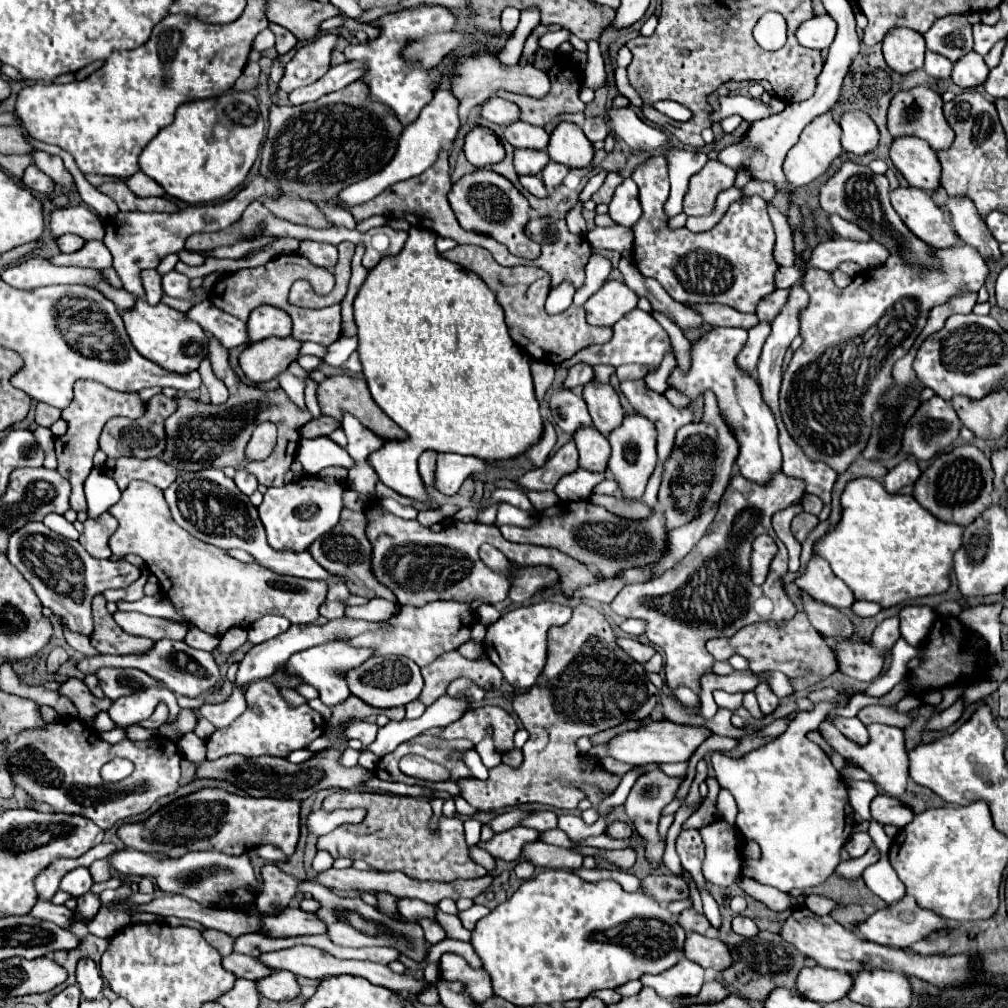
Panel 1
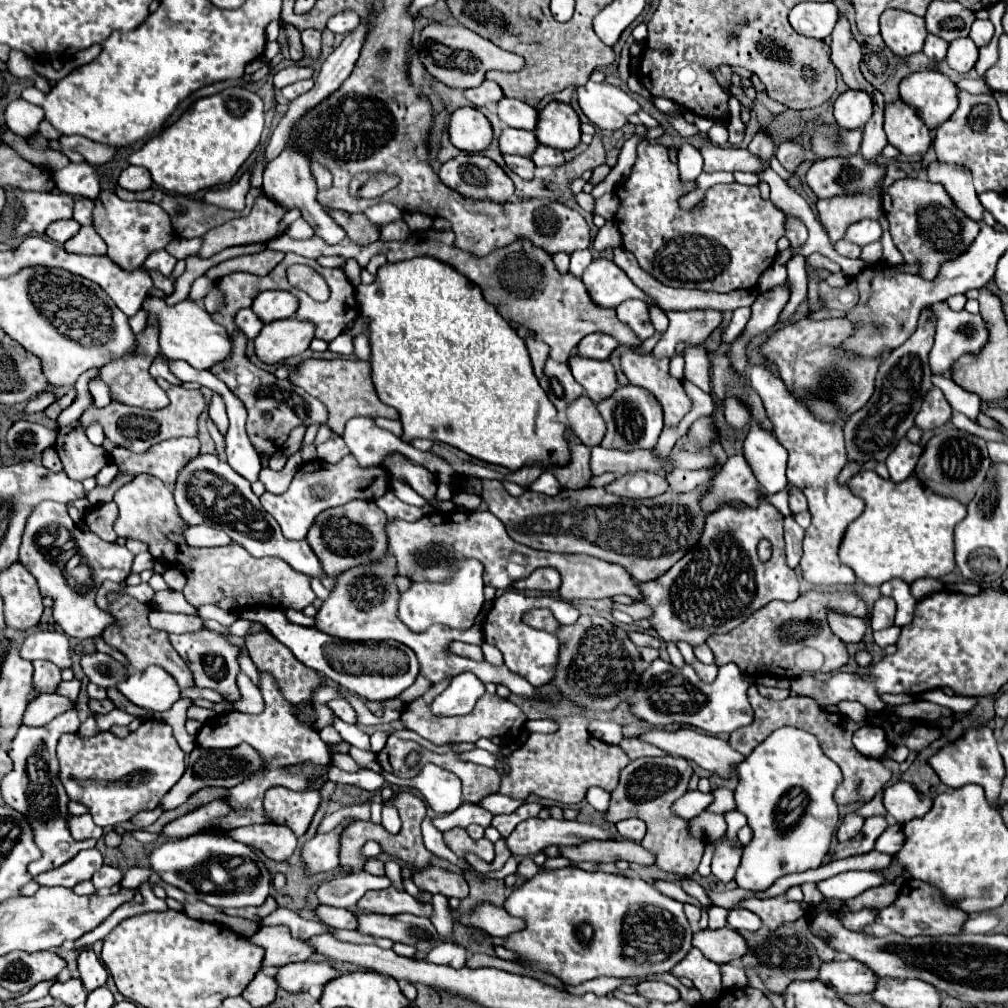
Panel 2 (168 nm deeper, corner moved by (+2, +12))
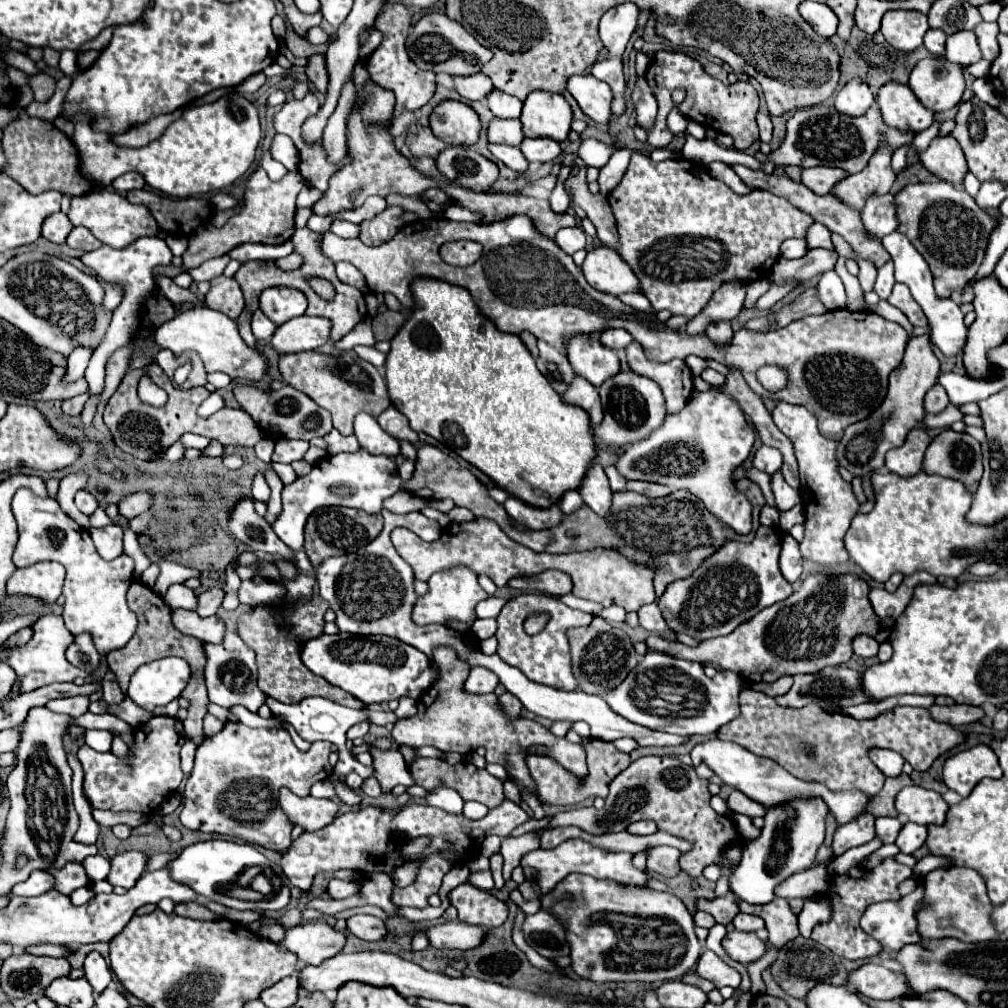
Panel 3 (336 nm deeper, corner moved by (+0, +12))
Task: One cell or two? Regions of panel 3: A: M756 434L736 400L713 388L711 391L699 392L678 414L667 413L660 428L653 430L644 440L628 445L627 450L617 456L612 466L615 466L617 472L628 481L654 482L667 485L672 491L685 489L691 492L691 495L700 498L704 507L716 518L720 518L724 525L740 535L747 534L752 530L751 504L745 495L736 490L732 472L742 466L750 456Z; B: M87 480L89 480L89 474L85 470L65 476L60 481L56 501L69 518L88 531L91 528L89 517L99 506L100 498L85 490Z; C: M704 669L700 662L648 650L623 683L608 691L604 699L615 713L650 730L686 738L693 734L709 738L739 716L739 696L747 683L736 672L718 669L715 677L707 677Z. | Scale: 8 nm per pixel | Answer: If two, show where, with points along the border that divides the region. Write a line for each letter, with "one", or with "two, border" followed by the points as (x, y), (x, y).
A: one
B: two, border (84, 489), (80, 489), (74, 495), (73, 502), (81, 511), (89, 516)
C: one

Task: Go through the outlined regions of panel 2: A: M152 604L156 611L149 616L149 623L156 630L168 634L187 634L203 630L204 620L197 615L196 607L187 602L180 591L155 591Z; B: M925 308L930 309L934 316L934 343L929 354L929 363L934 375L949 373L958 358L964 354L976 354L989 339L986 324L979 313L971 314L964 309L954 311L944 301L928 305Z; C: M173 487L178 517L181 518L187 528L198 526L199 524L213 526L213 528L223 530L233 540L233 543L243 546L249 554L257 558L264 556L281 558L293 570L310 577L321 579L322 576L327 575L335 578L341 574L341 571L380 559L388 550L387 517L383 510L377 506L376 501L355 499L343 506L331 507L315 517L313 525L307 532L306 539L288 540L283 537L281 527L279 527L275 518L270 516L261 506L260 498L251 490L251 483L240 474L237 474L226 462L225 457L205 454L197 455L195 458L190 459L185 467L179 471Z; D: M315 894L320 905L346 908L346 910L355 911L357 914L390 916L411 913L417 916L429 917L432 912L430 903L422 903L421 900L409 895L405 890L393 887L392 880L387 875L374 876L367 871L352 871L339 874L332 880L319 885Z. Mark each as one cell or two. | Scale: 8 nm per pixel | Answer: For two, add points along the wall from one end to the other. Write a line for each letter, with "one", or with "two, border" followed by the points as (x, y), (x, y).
A: two, border (156, 610), (175, 610), (196, 615)
B: one
C: two, border (306, 539), (306, 543), (317, 558), (321, 571), (324, 574)
D: two, border (391, 886), (369, 890), (355, 904), (353, 907), (355, 910)

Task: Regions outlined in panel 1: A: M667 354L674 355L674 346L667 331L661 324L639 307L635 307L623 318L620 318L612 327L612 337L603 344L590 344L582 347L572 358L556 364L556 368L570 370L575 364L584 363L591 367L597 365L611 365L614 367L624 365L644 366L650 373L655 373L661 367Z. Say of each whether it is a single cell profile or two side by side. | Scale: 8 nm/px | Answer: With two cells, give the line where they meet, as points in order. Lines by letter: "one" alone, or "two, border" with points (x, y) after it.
A: one

